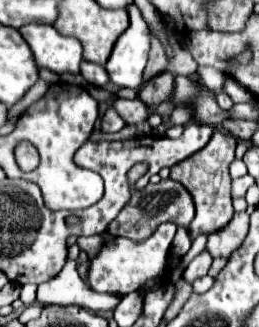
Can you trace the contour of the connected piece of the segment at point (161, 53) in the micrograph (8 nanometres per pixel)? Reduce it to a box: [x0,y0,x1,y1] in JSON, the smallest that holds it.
[143,36,169,84]

